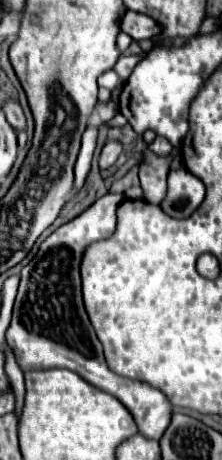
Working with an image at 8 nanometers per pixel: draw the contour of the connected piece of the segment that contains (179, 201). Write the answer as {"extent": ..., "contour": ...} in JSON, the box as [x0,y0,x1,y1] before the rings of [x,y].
{"extent":[162,169,204,219],"contour":[[[176,169],[168,175],[168,195],[162,201],[164,213],[184,219],[204,201],[204,183],[186,169]]]}

